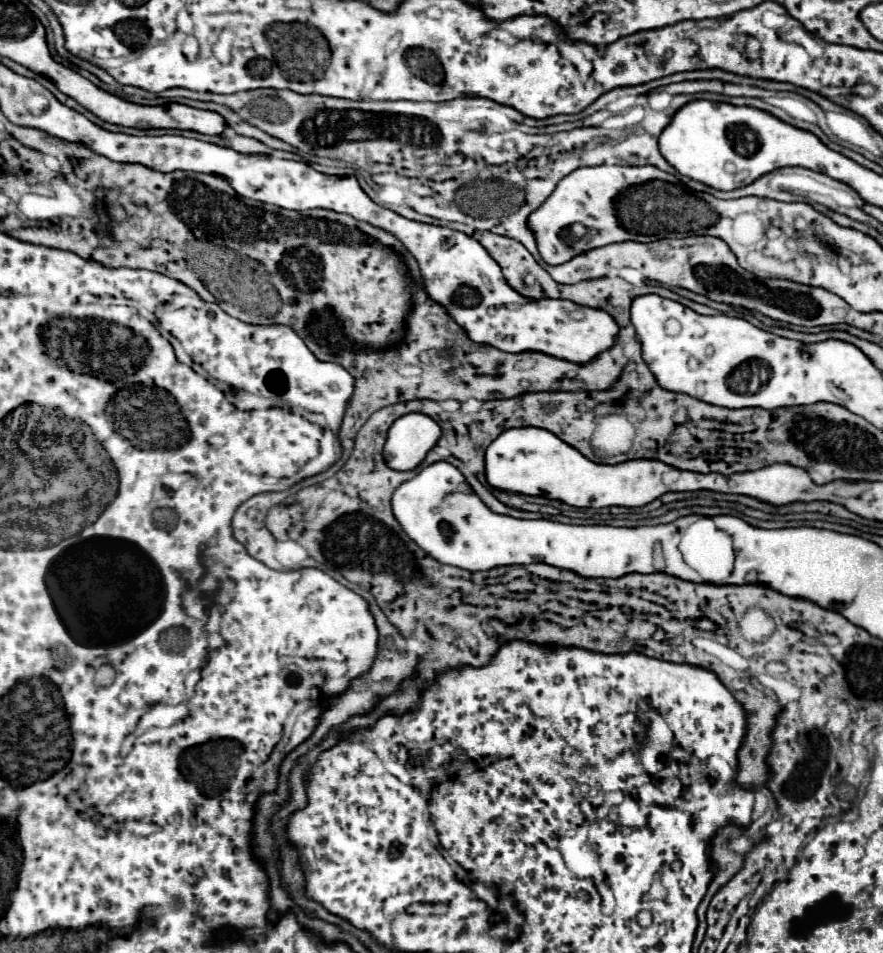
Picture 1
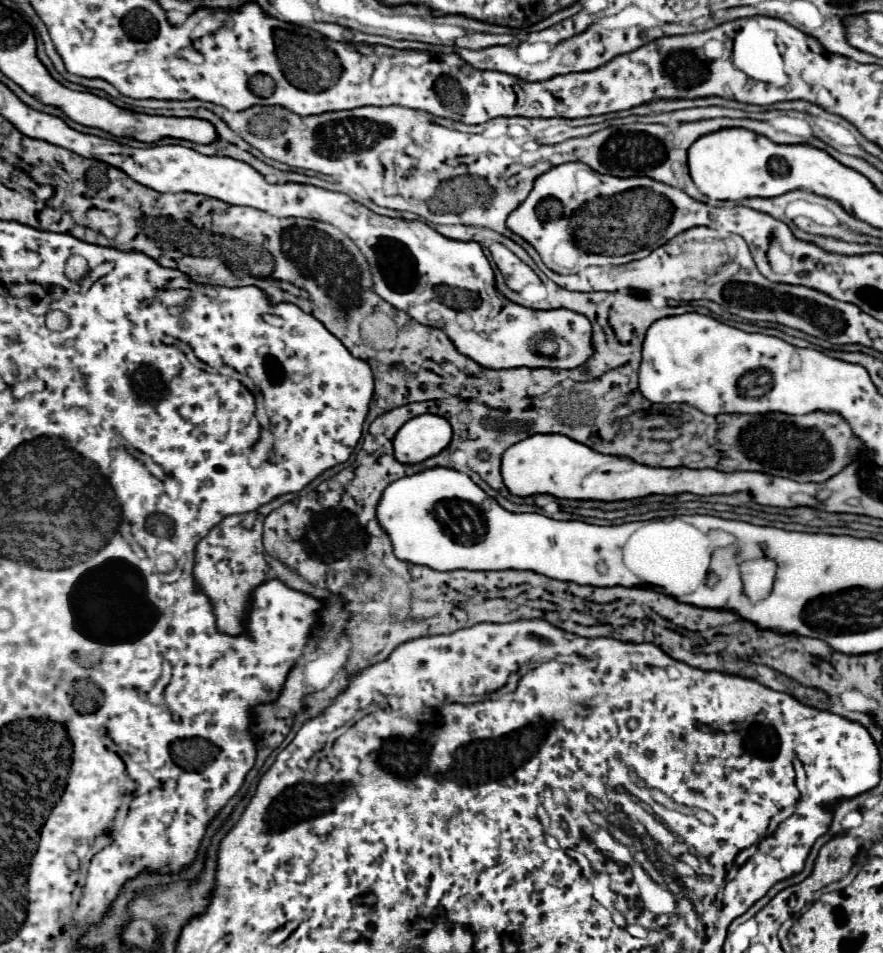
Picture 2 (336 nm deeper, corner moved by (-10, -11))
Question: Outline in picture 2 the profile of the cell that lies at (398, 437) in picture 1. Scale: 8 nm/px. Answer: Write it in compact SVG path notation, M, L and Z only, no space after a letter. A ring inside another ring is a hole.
M421 414L407 420L397 432L393 446L401 464L419 464L443 452L451 442L451 426L435 414Z

